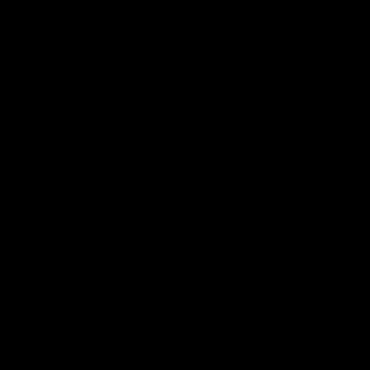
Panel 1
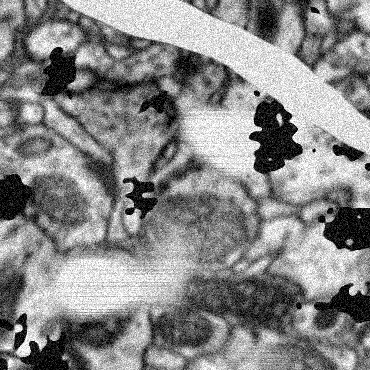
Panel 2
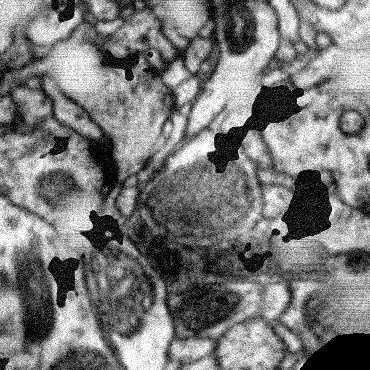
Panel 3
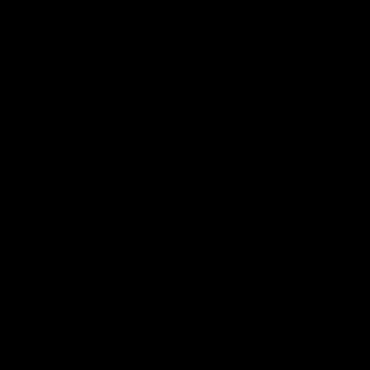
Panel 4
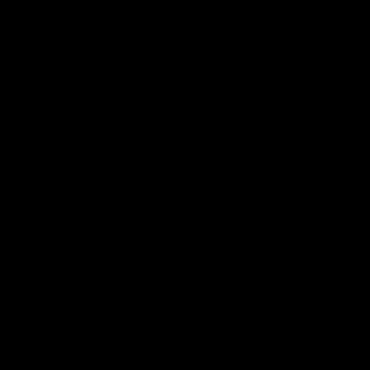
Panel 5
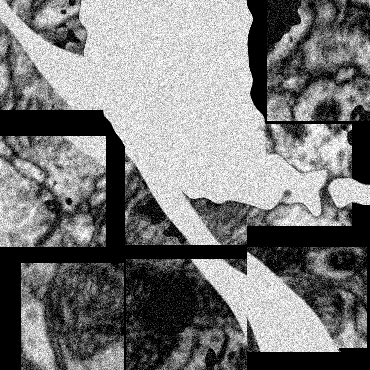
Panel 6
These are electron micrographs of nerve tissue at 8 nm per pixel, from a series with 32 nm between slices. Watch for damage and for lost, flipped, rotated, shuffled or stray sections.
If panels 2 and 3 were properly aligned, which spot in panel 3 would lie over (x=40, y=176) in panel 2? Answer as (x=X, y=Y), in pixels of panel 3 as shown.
(x=46, y=169)

